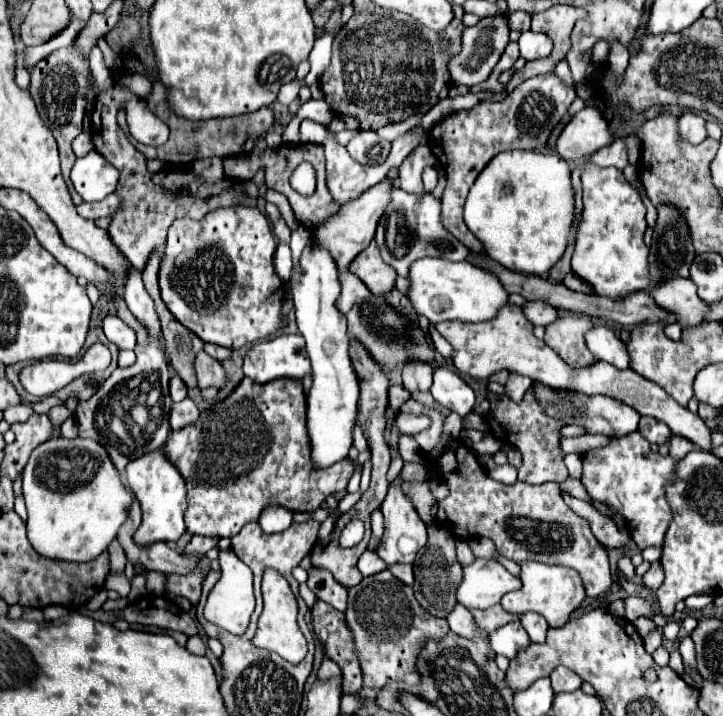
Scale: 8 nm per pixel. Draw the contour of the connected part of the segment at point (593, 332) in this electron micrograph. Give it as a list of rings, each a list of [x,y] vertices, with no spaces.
[[[595,326],[585,334],[585,340],[587,340],[587,346],[597,360],[609,362],[619,370],[629,368],[629,364],[631,364],[629,352],[627,352],[625,344],[609,328]]]

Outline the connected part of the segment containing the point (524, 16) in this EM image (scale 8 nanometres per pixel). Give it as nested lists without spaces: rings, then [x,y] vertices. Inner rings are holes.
[[[513,12],[507,16],[509,20],[509,28],[511,30],[519,30],[519,32],[525,32],[531,28],[531,14],[529,12]]]

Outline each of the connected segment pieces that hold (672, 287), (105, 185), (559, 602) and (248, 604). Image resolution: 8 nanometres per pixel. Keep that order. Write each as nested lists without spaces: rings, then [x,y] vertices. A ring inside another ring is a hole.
[[[677,278],[667,280],[665,284],[653,286],[651,292],[653,300],[667,308],[669,312],[675,312],[679,316],[681,328],[699,326],[703,322],[703,314],[707,312],[707,304],[697,296],[697,286],[689,278]]]
[[[91,150],[87,156],[77,158],[71,170],[71,182],[85,202],[93,202],[115,192],[119,172],[99,152]]]
[[[527,562],[521,564],[521,582],[523,588],[517,592],[509,592],[503,596],[501,606],[511,614],[523,614],[523,612],[539,612],[545,616],[549,626],[565,626],[569,616],[581,606],[585,600],[585,588],[581,584],[581,576],[573,568],[565,566],[547,566],[541,562]]]
[[[221,550],[219,552],[219,564],[221,564],[221,578],[213,586],[207,604],[205,604],[205,618],[207,622],[231,632],[231,634],[243,634],[249,626],[249,616],[255,608],[255,596],[253,596],[253,574],[251,570],[235,556],[233,550]]]

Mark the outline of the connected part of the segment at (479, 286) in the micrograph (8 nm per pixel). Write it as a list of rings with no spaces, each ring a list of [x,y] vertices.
[[[421,258],[411,266],[411,304],[417,314],[429,318],[437,324],[443,320],[461,320],[461,322],[485,322],[497,316],[499,308],[507,304],[509,292],[501,288],[501,282],[489,272],[481,272],[471,262],[449,262],[441,258]]]

